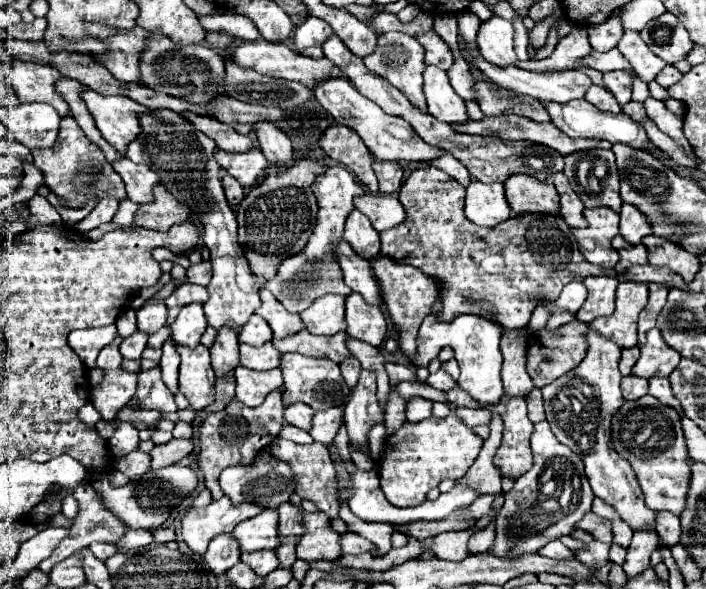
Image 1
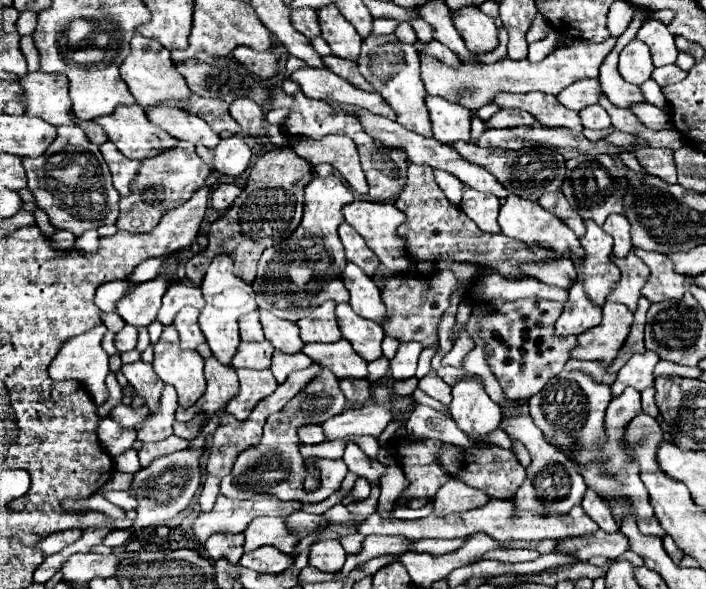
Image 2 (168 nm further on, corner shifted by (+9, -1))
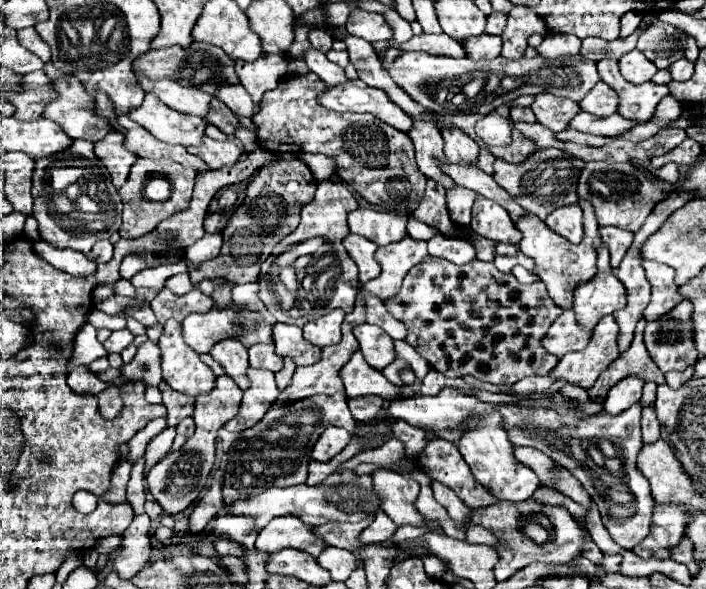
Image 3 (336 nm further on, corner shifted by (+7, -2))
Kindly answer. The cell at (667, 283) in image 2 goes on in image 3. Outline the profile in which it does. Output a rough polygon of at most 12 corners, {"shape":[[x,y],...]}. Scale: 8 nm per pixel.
{"shape":[[643,261],[651,283],[645,319],[657,321],[683,297],[669,265]]}

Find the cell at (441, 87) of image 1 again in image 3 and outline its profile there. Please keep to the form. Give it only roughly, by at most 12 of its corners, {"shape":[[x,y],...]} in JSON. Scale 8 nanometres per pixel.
{"shape":[[445,129],[449,163],[477,165],[479,145],[459,129]]}

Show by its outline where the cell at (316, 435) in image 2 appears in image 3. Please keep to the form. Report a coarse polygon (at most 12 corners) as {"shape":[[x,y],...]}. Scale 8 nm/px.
{"shape":[[329,427],[315,443],[311,457],[327,463],[347,447],[351,435]]}

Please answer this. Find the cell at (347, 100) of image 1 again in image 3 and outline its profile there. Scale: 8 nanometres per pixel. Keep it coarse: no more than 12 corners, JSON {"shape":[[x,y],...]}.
{"shape":[[475,165],[441,167],[457,185],[499,203],[515,223],[525,209]]}

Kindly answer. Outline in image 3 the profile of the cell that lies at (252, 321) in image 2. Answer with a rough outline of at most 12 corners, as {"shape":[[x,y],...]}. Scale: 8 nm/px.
{"shape":[[241,285],[233,305],[191,313],[185,343],[209,353],[235,337],[245,347],[273,343],[277,319],[255,289]]}

